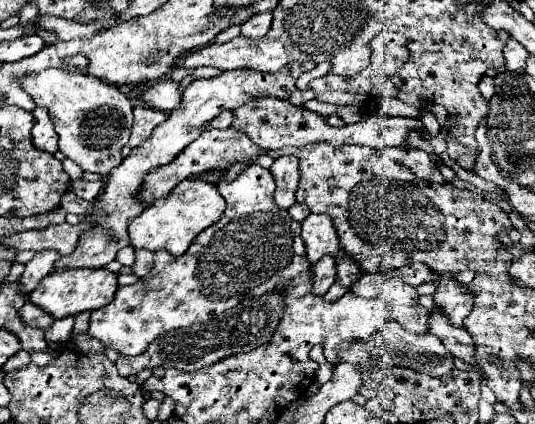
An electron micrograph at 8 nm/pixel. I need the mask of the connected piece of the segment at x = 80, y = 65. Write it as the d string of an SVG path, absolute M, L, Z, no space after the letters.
M75 55L75 57L67 57L63 63L69 65L69 67L73 67L75 71L79 71L81 75L87 75L87 65L89 65L89 59L87 57Z

